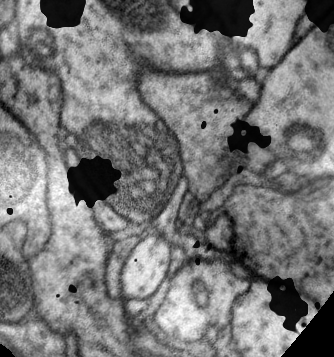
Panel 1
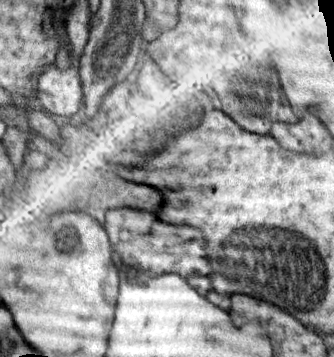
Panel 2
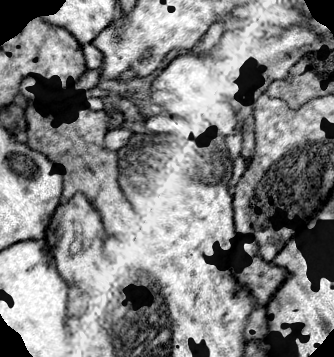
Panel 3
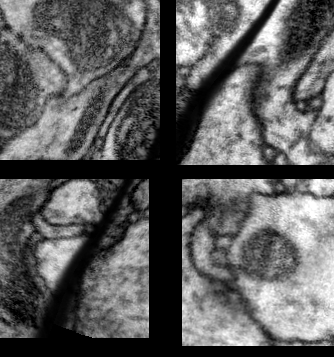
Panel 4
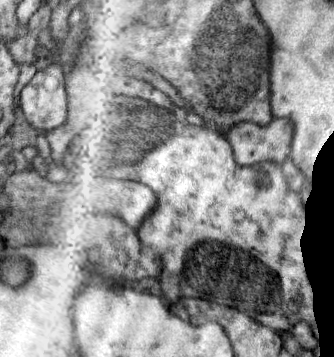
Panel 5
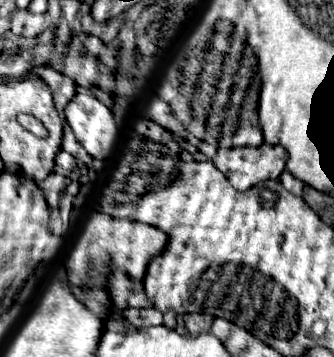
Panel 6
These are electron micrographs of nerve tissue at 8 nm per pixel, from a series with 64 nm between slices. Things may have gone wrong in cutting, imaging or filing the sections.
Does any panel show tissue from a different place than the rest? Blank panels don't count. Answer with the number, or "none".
none

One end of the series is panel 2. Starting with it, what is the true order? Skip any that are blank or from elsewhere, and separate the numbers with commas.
2, 3, 5, 6, 1, 4

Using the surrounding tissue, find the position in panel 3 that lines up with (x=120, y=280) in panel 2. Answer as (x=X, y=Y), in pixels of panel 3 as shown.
(x=39, y=236)

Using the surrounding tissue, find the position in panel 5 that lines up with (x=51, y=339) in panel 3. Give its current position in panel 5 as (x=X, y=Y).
(x=175, y=331)

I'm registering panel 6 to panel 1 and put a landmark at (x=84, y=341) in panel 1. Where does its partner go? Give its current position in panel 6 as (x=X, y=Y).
(x=75, y=44)

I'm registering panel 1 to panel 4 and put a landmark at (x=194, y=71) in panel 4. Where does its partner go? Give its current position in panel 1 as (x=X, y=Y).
(x=62, y=117)

